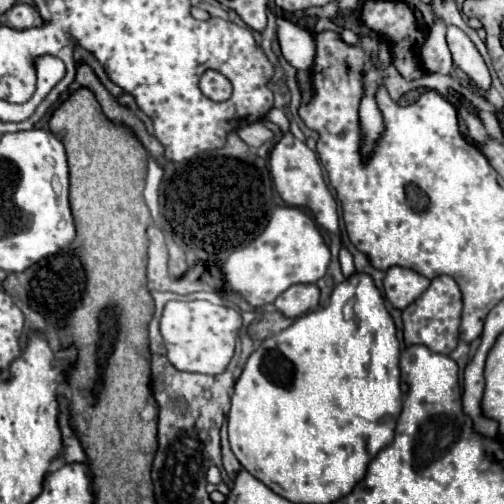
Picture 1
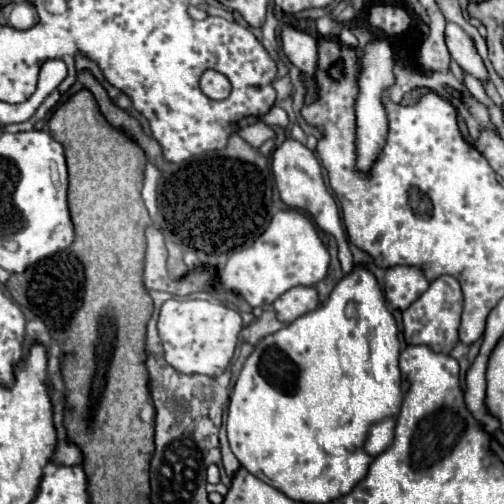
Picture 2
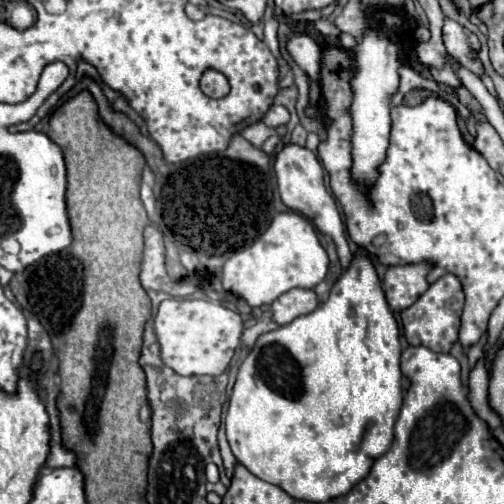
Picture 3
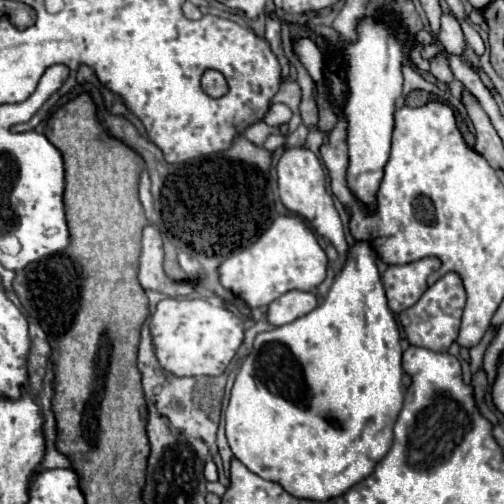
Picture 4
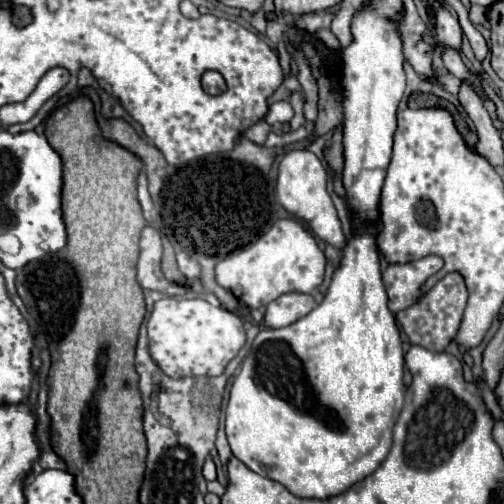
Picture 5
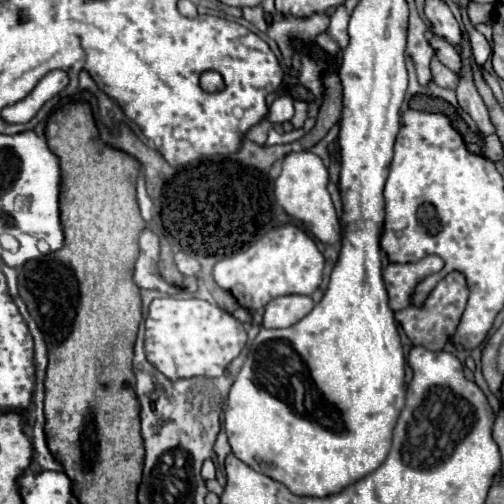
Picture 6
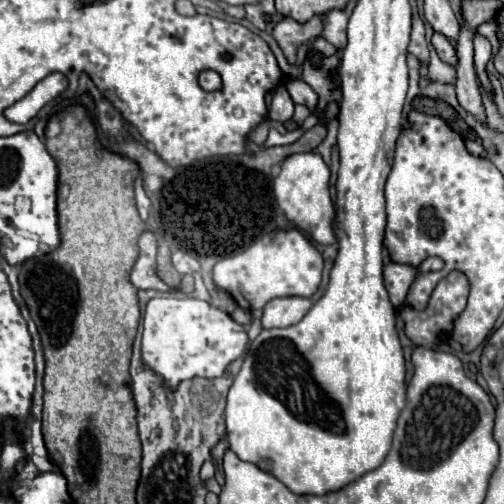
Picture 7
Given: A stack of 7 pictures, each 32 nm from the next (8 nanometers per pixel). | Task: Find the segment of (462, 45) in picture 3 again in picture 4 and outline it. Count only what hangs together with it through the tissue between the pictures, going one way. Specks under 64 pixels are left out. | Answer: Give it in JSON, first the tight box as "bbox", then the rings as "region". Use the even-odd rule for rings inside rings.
{"bbox":[440,14,466,60],"region":[[[448,14],[442,16],[440,42],[442,42],[442,46],[444,46],[444,50],[448,54],[466,60],[464,58],[464,52],[466,52],[466,36],[464,36],[464,32],[460,28],[460,22],[454,16],[448,16]]]}

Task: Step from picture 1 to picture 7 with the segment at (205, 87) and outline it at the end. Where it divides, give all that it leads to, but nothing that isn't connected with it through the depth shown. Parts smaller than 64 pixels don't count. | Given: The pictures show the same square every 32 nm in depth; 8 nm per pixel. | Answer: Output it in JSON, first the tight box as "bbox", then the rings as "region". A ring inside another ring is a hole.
{"bbox":[200,70,222,92],"region":[[[204,70],[204,72],[200,74],[200,86],[202,86],[204,90],[208,90],[208,92],[220,90],[220,88],[222,88],[222,78],[220,78],[220,74],[214,72],[214,70]]]}

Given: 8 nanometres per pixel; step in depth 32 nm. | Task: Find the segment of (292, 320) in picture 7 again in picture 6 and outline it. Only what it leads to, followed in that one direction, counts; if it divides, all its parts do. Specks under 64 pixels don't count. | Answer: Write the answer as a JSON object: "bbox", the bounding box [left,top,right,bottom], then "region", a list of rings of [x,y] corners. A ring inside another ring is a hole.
{"bbox":[264,294,314,328],"region":[[[286,294],[266,304],[264,328],[286,328],[302,320],[314,308],[314,300],[302,294]]]}

